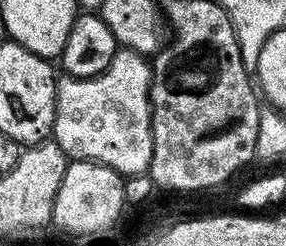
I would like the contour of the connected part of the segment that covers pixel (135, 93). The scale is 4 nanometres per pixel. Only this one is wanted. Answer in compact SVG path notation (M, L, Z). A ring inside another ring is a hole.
M120 47L113 62L93 78L58 77L53 139L71 160L92 160L128 178L146 173L153 158L151 66L148 57Z

